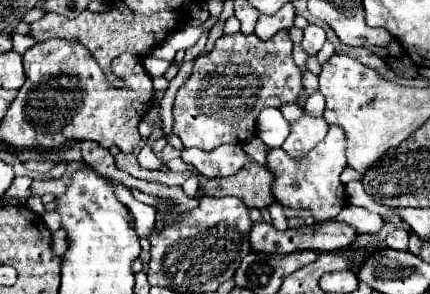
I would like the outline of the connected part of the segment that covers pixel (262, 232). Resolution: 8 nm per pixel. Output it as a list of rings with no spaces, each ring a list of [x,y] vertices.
[[[255,221],[251,227],[251,235],[249,235],[249,243],[251,249],[257,253],[267,253],[267,255],[289,255],[295,251],[337,251],[337,249],[345,249],[347,245],[351,245],[351,241],[355,239],[355,229],[345,225],[345,223],[337,223],[337,221],[325,221],[321,225],[311,225],[311,227],[299,227],[299,229],[285,229],[279,231],[275,229],[271,223],[267,221]]]

